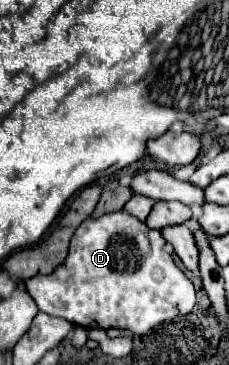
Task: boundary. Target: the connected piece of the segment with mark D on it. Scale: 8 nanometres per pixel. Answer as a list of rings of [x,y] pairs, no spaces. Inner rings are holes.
[[[124,211],[106,213],[98,219],[88,217],[74,233],[66,263],[50,275],[36,275],[26,281],[30,297],[38,309],[62,317],[88,329],[128,329],[146,335],[156,325],[184,317],[196,305],[192,281],[164,251],[160,231],[146,227],[140,219]],[[132,243],[138,249],[138,267],[132,271]]]

